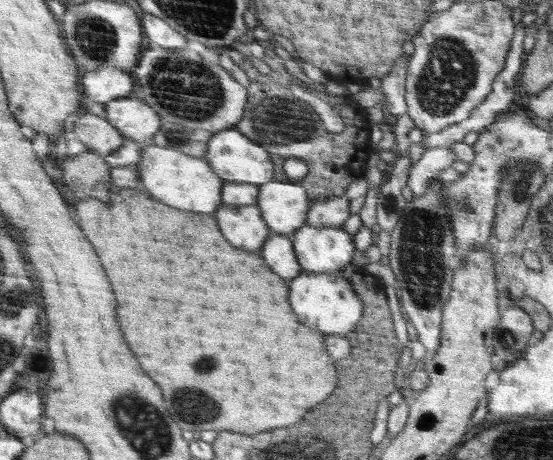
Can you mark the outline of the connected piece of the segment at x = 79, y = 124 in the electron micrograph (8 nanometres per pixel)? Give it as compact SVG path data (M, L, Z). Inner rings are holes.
M80 114L71 123L71 135L102 156L122 147L126 137L99 115Z

